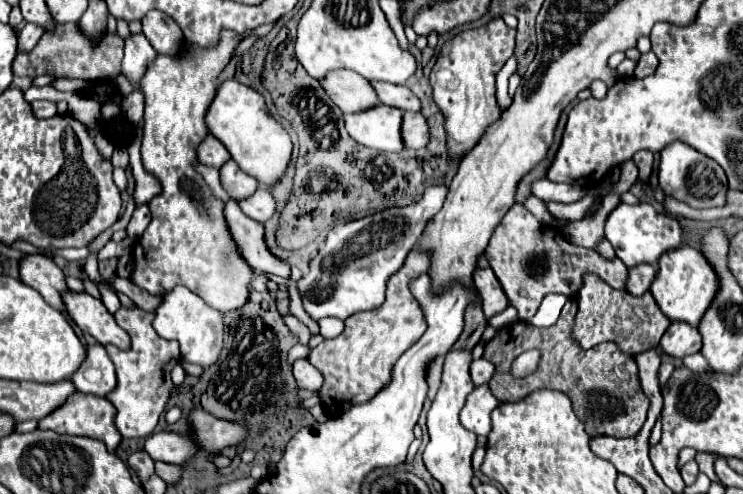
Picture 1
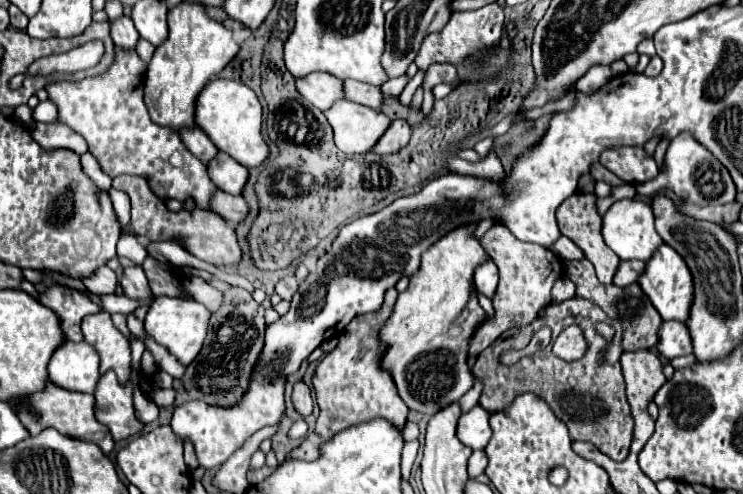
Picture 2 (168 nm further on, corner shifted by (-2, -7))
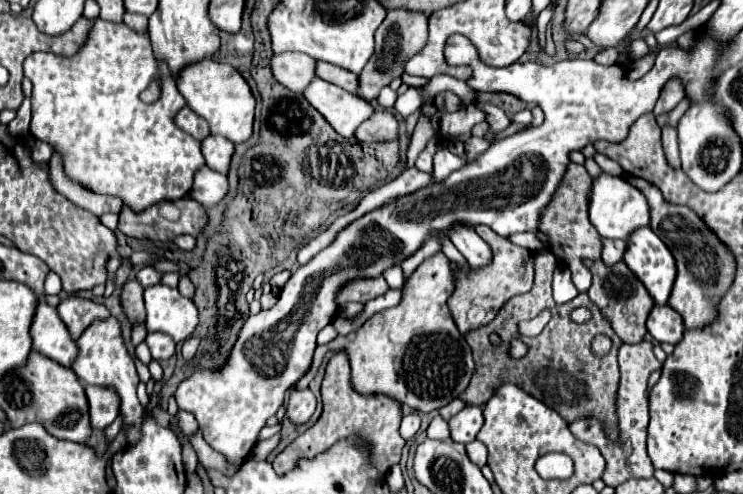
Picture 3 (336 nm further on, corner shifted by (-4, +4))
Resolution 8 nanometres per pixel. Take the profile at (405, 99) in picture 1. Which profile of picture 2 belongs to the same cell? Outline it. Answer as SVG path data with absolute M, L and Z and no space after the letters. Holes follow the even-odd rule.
M344 80L344 88L346 88L346 98L356 104L364 104L374 110L380 110L384 106L384 94L378 86L364 84L358 80Z

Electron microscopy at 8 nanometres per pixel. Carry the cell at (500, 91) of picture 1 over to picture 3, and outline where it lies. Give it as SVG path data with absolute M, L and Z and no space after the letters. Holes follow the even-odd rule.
M438 149L438 153L434 153L434 173L432 173L432 183L444 183L444 179L464 167L466 157L454 157L448 149Z

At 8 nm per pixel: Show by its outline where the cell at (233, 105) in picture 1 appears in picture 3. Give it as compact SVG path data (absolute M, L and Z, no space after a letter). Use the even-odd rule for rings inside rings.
M214 59L186 65L186 69L176 75L176 87L186 99L186 105L208 121L212 135L222 135L232 143L244 143L250 139L256 99L244 77L232 65L218 63Z

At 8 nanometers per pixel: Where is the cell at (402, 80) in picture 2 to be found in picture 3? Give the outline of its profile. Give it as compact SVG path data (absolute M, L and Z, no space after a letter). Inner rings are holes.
M384 87L384 89L380 91L380 95L378 95L378 105L380 105L382 109L392 109L394 101L396 101L396 91L392 91L390 87Z

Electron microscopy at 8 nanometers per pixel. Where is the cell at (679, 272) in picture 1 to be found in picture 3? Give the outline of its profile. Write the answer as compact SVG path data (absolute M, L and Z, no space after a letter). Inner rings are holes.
M638 227L630 233L626 239L624 263L644 283L654 303L668 303L668 293L676 279L676 263L672 261L668 247L650 227Z

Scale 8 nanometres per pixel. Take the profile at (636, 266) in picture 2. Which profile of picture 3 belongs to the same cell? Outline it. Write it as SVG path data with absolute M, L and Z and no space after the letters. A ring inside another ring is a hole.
M602 237L602 261L606 265L614 265L614 261L622 261L624 255L624 241L618 239L606 239Z

